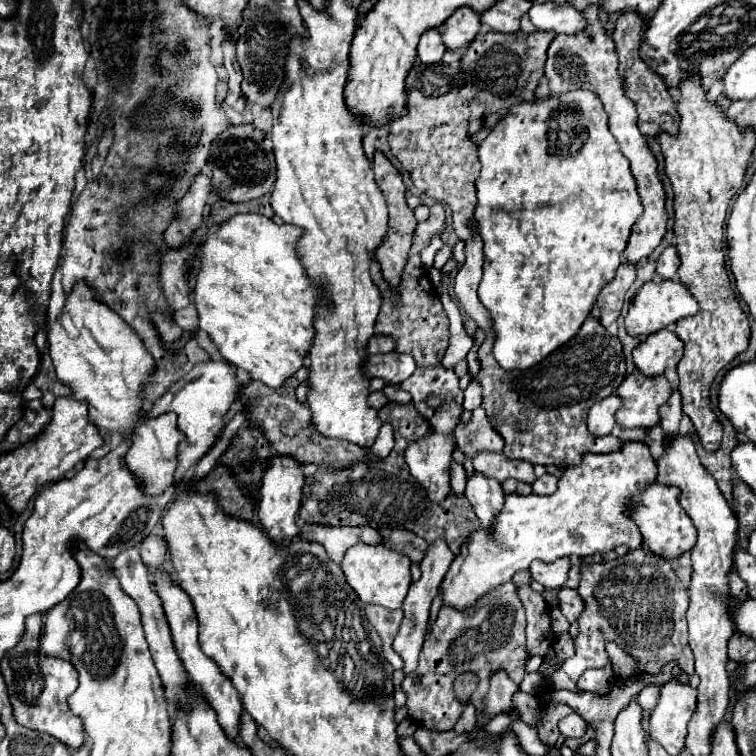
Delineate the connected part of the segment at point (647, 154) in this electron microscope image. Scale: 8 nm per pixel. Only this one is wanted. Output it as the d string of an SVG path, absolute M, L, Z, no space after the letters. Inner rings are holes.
M597 5L587 7L585 15L587 15L589 23L583 29L583 33L579 31L579 35L558 34L553 39L553 43L547 51L545 75L549 79L551 95L563 95L563 93L575 91L575 89L591 89L605 103L605 111L609 115L609 129L611 129L613 137L617 139L623 155L631 161L631 171L637 179L637 189L639 189L639 195L641 195L641 201L645 207L643 217L637 219L635 227L631 229L629 245L625 251L625 259L639 263L639 261L645 261L645 257L649 257L653 253L653 249L661 243L661 239L665 235L665 223L667 223L665 191L663 191L661 177L657 173L657 161L647 145L647 139L641 135L641 131L637 127L635 105L625 97L623 83L621 83L619 71L617 71L619 61L617 61L617 53L615 53L615 43L605 33L605 29L597 17L599 7Z

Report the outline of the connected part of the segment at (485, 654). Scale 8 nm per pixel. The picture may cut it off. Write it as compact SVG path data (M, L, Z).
M511 581L491 589L473 607L467 607L463 611L443 605L437 619L425 633L417 669L409 673L401 683L401 689L407 695L409 717L431 731L453 729L465 709L465 705L455 699L453 681L457 675L471 671L479 675L479 687L471 703L477 709L477 723L483 725L487 721L487 713L483 713L483 699L489 691L491 675L497 671L507 671L513 683L521 685L525 675L525 657L525 609Z

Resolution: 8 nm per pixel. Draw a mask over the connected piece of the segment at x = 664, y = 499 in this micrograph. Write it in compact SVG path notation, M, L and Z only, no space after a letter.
M651 483L643 491L639 491L635 495L635 499L631 501L629 515L635 519L635 525L641 531L643 545L651 553L655 553L663 559L675 559L675 557L683 555L685 551L691 551L691 547L697 541L697 529L695 529L693 521L679 505L679 489L675 489L671 485L667 487L667 485Z

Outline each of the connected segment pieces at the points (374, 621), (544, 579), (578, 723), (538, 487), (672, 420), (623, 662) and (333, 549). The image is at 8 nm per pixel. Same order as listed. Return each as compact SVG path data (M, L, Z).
M367 605L365 615L367 615L369 623L379 631L383 645L387 645L387 643L391 643L391 639L395 639L399 625L401 625L401 619L403 619L401 609L391 611L391 609L385 609L385 607L379 607L379 605Z
M561 557L555 563L541 563L535 559L529 567L531 577L541 583L545 589L557 589L563 587L567 581L567 571L569 571L569 559Z
M571 713L559 721L559 731L567 737L583 737L587 723L581 719L579 713Z
M545 473L543 477L539 477L535 483L533 483L533 493L539 493L539 495L551 495L557 491L557 477L555 475L549 475Z
M673 389L671 397L661 405L659 415L661 415L661 427L663 427L665 435L667 435L667 439L677 435L679 421L683 417L683 413L681 413L681 395L679 395L677 389Z
M607 643L607 653L611 657L615 675L619 675L621 679L635 675L635 659L631 659L629 655L623 655L623 651L619 647L615 647L615 643Z
M363 525L363 527L311 527L309 535L301 535L301 539L323 543L327 549L327 555L341 563L345 551L357 543L369 543L369 545L381 545L383 537L377 529Z

